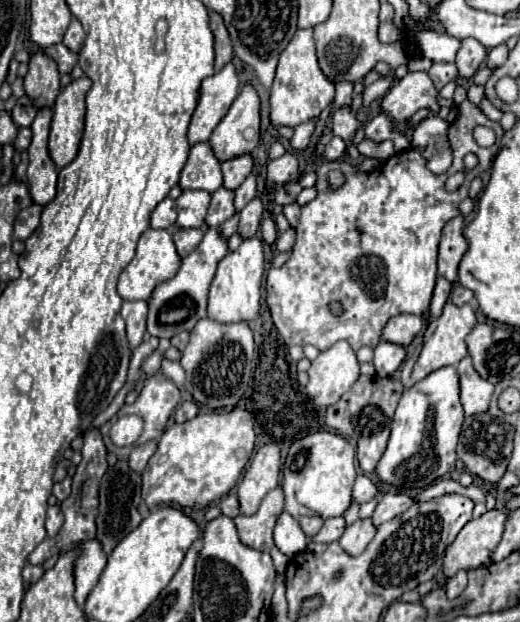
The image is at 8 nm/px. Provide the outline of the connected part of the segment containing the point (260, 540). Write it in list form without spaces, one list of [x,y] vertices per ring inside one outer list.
[[[278,486],[266,494],[266,498],[262,500],[256,514],[252,514],[252,516],[240,514],[234,518],[240,542],[252,550],[268,552],[274,560],[278,574],[284,574],[284,570],[290,562],[290,558],[284,556],[272,540],[272,530],[274,530],[276,518],[282,514],[282,510],[284,510],[284,494],[282,494],[282,488]]]

